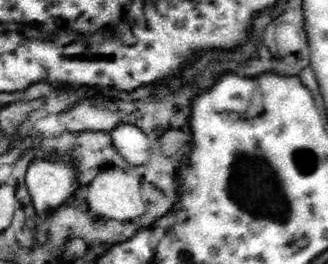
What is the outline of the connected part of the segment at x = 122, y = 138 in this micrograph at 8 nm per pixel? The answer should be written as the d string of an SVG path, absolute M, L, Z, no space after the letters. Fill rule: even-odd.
M118 123L112 131L112 145L116 147L116 151L124 157L124 161L128 165L140 165L142 161L138 161L138 143L146 143L148 137L142 129L138 129L132 123Z

